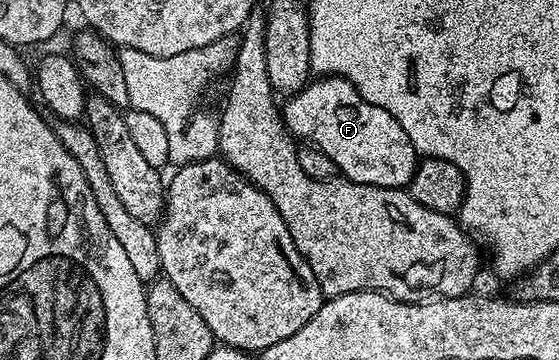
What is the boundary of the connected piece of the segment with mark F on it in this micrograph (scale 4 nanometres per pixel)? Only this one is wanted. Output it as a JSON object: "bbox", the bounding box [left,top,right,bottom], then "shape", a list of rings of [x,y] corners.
{"bbox":[282,77,418,189],"shape":[[[335,77],[313,78],[285,103],[288,104],[283,104],[282,114],[289,135],[326,153],[343,178],[366,185],[404,189],[414,177],[418,153],[414,145],[410,145],[406,129],[402,129],[386,109],[370,105],[350,81]]]}

